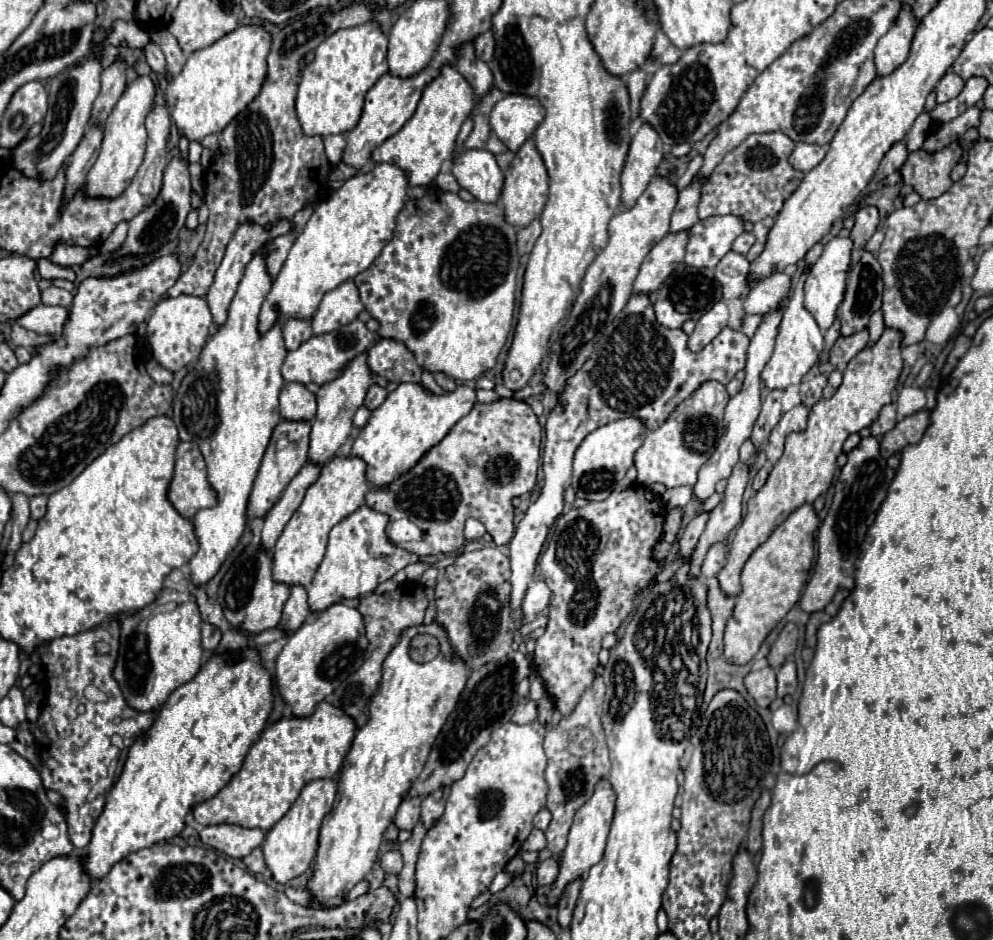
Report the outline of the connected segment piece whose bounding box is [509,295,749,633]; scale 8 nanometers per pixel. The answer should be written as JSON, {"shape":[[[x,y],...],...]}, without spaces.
{"shape":[[[633,295],[629,299],[629,303],[623,307],[623,311],[615,317],[615,323],[611,325],[611,331],[607,331],[603,335],[603,339],[599,339],[599,343],[595,343],[595,351],[591,353],[591,359],[587,359],[587,363],[583,365],[583,371],[577,371],[571,377],[571,383],[567,383],[567,387],[563,387],[563,395],[559,395],[557,405],[553,407],[553,411],[547,415],[547,425],[545,425],[545,449],[543,449],[543,487],[539,491],[537,501],[533,501],[529,505],[529,509],[525,511],[523,519],[519,521],[515,535],[509,543],[511,549],[511,607],[515,609],[515,629],[511,629],[511,633],[515,633],[523,621],[521,621],[521,601],[523,595],[529,587],[529,583],[533,581],[533,573],[535,573],[535,563],[537,557],[541,553],[541,547],[545,543],[545,537],[549,533],[549,527],[555,523],[555,519],[561,515],[563,511],[563,493],[565,493],[565,485],[571,479],[571,463],[573,463],[573,455],[577,451],[577,447],[581,445],[581,441],[595,431],[601,425],[607,425],[611,421],[623,419],[623,417],[639,417],[641,421],[645,421],[647,429],[657,429],[665,423],[665,419],[675,411],[675,407],[683,401],[689,399],[705,381],[719,381],[723,385],[727,385],[737,371],[745,369],[745,353],[749,347],[749,339],[741,333],[735,331],[731,327],[725,327],[703,351],[699,353],[691,353],[687,349],[687,335],[683,333],[683,329],[667,329],[661,323],[657,323],[655,313],[653,313],[653,303],[649,299],[649,295]]]}

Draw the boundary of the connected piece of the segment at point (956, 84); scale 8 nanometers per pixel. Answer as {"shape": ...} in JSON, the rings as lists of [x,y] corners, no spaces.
{"shape":[[[951,71],[945,73],[945,75],[939,79],[937,87],[935,87],[935,91],[937,91],[937,103],[945,103],[945,101],[957,97],[957,95],[961,93],[963,85],[965,85],[965,81],[963,81],[959,75],[955,75],[955,73],[951,73]]]}

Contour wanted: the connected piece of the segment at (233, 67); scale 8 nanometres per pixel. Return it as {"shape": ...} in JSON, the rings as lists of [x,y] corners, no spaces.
{"shape":[[[239,25],[213,45],[193,51],[181,73],[169,79],[165,91],[167,109],[177,123],[179,133],[185,133],[189,141],[201,141],[205,135],[223,131],[261,91],[267,75],[269,49],[271,35],[263,25]]]}

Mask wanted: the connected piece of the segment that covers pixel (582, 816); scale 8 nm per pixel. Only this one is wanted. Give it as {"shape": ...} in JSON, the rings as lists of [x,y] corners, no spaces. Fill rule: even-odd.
{"shape":[[[603,777],[595,785],[595,791],[593,791],[591,799],[575,813],[573,827],[569,831],[569,843],[567,843],[567,847],[563,851],[559,873],[555,880],[555,891],[549,895],[549,903],[551,905],[555,905],[559,901],[559,897],[561,897],[567,883],[577,878],[582,878],[583,873],[587,873],[595,863],[601,861],[603,851],[605,851],[605,841],[607,841],[607,833],[609,833],[609,825],[611,825],[613,813],[615,813],[615,791],[613,791],[609,779]]]}

